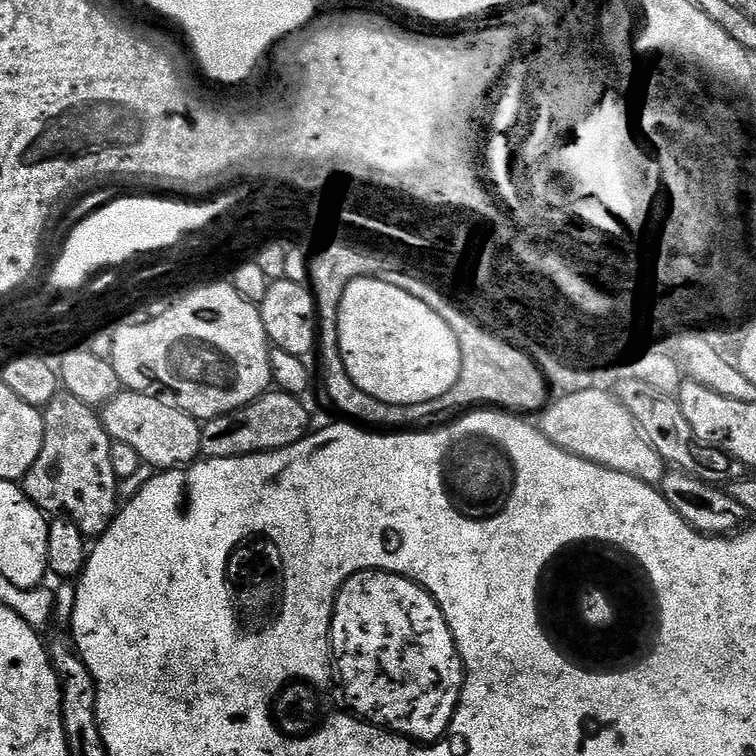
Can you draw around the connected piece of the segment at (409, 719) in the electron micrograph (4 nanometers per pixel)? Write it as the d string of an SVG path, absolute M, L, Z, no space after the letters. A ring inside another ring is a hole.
M358 576L352 580L352 584L344 589L344 596L340 596L340 608L336 610L336 652L344 682L348 684L348 696L352 696L352 704L356 704L356 708L360 708L364 715L421 738L435 737L445 729L448 715L455 704L456 688L460 684L460 664L456 664L456 652L452 652L452 640L448 640L448 630L444 628L439 612L432 608L432 601L423 592L416 592L416 588L412 588L412 584L404 584L404 580L392 580L392 576Z

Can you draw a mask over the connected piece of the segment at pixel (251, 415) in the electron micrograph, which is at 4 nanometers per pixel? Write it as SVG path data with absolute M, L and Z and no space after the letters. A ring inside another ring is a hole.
M269 390L254 402L207 421L200 429L200 450L209 460L277 452L309 435L308 408L299 396Z

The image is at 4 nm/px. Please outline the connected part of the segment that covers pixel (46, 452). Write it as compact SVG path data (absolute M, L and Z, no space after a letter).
M57 392L42 409L42 415L42 454L38 454L38 462L24 476L24 492L45 514L63 514L74 521L84 537L98 538L112 524L118 511L118 481L114 466L110 466L114 441L100 421L100 412L69 392Z

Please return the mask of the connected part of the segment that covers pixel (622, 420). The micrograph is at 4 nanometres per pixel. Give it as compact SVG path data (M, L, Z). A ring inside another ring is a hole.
M599 386L577 388L569 393L561 400L553 399L543 409L538 427L546 439L584 460L630 474L630 478L638 478L647 484L659 485L666 471L664 459L641 434L634 418L630 418L630 410L626 410L611 391L603 392Z

